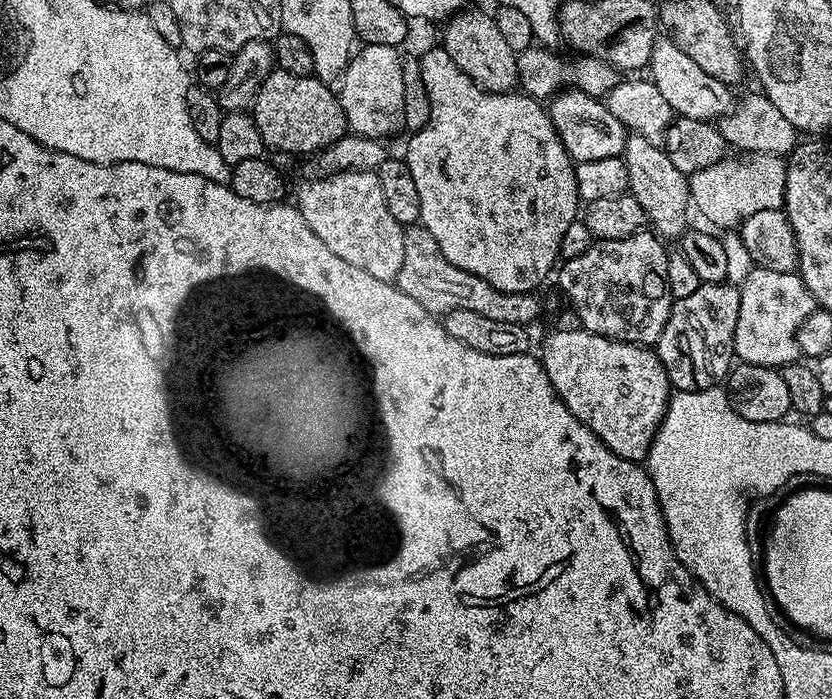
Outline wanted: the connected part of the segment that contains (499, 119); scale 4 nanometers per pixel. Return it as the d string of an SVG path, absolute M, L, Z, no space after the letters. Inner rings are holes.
M442 46L426 49L424 53L419 53L418 59L422 66L422 82L426 82L426 90L430 94L430 119L426 122L426 126L422 130L411 133L411 135L407 137L409 139L408 149L402 152L402 159L410 166L410 174L414 174L414 183L418 186L418 198L422 201L420 223L423 224L426 230L430 230L430 234L434 234L434 242L438 242L438 250L442 250L442 254L446 254L446 262L458 266L458 270L466 270L470 274L482 278L482 282L490 282L490 286L494 286L494 290L502 290L503 292L536 292L537 289L539 289L539 284L542 283L551 272L553 275L554 269L561 259L560 247L562 246L562 234L566 234L567 228L570 227L570 222L574 222L578 218L578 208L576 212L576 204L578 205L578 197L576 194L576 164L572 157L568 155L566 146L562 146L562 142L554 130L554 122L548 116L548 109L539 99L521 94L516 90L511 92L487 92L485 88L475 84L470 78L470 74L466 74L461 70L458 66L458 62L454 62L454 58L450 58L450 54L446 54L446 50Z

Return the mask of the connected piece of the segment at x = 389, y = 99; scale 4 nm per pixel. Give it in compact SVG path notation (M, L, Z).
M367 44L361 49L351 57L342 73L342 90L338 92L340 105L346 114L349 129L355 135L380 140L404 128L403 57L397 47Z

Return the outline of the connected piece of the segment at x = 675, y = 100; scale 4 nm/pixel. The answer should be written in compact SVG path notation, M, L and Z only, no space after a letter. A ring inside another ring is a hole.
M667 38L657 39L650 61L650 79L662 90L662 98L670 102L676 116L685 116L695 120L719 122L734 107L733 89L729 85L718 82L718 78L710 78L706 70L702 70L674 42Z

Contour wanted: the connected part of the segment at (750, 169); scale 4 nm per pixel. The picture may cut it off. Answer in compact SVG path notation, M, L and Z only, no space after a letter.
M748 154L740 159L744 160L722 159L714 166L706 166L706 170L698 170L690 178L691 203L695 211L700 211L710 223L717 224L720 230L735 229L743 224L746 218L750 218L750 214L758 214L758 210L783 209L784 206L784 187L788 173L785 161L778 156L759 154Z

